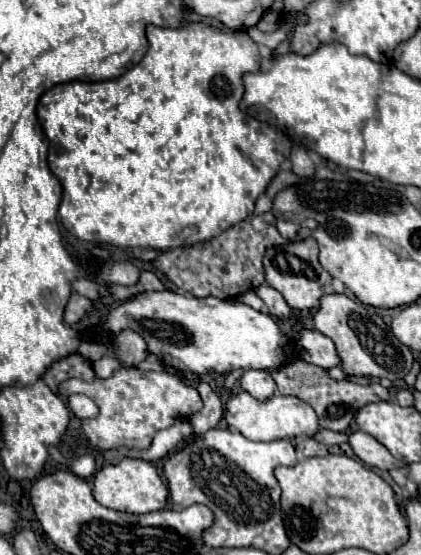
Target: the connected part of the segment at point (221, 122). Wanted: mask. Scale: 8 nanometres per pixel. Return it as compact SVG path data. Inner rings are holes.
M187 22L181 28L147 28L147 40L149 50L143 56L143 60L127 70L123 76L115 80L105 82L65 82L49 88L37 102L37 118L39 124L49 138L49 168L57 176L57 180L63 186L63 200L59 206L59 216L63 226L79 240L93 242L93 244L111 244L115 248L179 248L179 246L191 246L197 242L205 242L227 228L235 226L237 222L245 220L253 208L259 194L265 192L271 178L281 170L285 160L289 158L291 146L287 138L271 128L269 124L263 124L259 120L247 120L243 112L239 112L239 100L243 98L243 72L257 72L259 70L259 48L249 38L247 32L235 32L235 30L221 30L213 24L205 22Z

